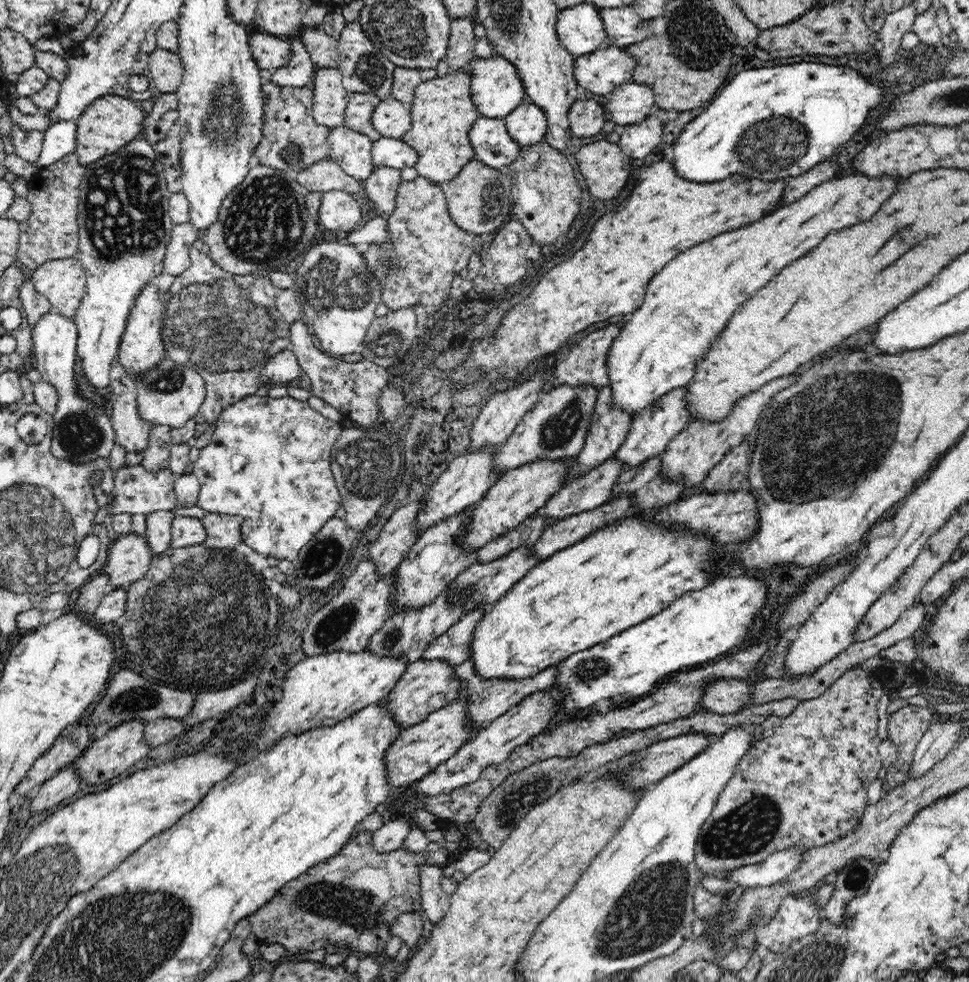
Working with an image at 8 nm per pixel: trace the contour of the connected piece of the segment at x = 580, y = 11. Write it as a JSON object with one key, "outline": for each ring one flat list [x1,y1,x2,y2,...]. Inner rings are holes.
{"outline":[[590,2,559,11,556,30,561,44,576,58,608,45,599,8]]}

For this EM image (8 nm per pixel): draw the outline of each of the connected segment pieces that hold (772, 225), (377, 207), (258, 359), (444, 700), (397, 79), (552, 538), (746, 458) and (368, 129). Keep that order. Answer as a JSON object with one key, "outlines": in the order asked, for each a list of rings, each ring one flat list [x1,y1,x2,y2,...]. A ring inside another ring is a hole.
{"outlines":[[[862,173,832,178,814,187,814,190,810,190,794,204,779,208,774,213,762,217,762,220,738,230,705,240,674,258,670,264,666,264,662,272,658,272,650,280,642,304,628,316,622,330,608,348,606,371,608,387,612,389,612,405,636,418,661,396,675,388,685,387,694,376,696,362,707,354,710,342,724,330,736,308,740,308,746,300,752,298,760,288,780,274,783,268,792,264,792,261,806,256,808,250,816,248,816,244,820,244,824,236,834,230,856,226,868,220,880,208,880,204,888,200,899,182,900,180,890,177,874,179]],[[378,166,362,182,362,194,366,200,372,202,373,217,388,219,394,214,397,190,402,182,401,170,391,166]],[[196,239,196,242,192,243,192,246,189,250,189,265,188,268,185,268,183,273,180,273,180,276,177,276,171,285,170,289,167,292,164,292,162,295,164,312,163,312,163,326,161,328,163,344,166,348,166,356,169,359,176,361,177,363,184,363,186,367,192,367,198,374,202,375,202,378,205,380,206,385,206,398,198,411,198,414,194,416,196,423,195,437,198,438,200,434,208,428,208,424,218,420,220,413,228,408,231,404,241,401,247,396,254,395,258,388,262,385,260,377,262,375,262,369,265,367,265,364,272,360,276,354,284,352,284,349,289,348,289,323,285,322,284,316,280,314,280,311,275,307,276,304,276,295,278,293,278,288,273,286,270,278,262,274,262,276,254,276,255,273,248,273,244,276,226,272,222,267,218,266,214,260,212,260,211,252,209,246,200,239],[214,296,222,298,222,302,214,302]],[[422,659,409,664,400,676,389,696,382,700,382,707,392,715,400,730,424,722,431,712,453,703,459,696,459,681,454,675,454,667,442,660]],[[396,68,394,70,394,84,392,97,404,104,410,105,416,98,416,88,428,80,437,78,437,70,416,69,416,68]],[[620,497,598,508,556,520,547,525,538,540,529,548,529,556,541,562,560,550,570,548,598,529,618,521,622,513,632,507,630,497]],[[746,439,732,447,703,480,706,494,736,492,740,488,748,490,750,486,744,480,749,476,751,451]],[[352,92,346,108,345,126,354,132,368,136,372,143,380,141,383,137,372,124,372,114,381,100,372,94,359,94]]]}

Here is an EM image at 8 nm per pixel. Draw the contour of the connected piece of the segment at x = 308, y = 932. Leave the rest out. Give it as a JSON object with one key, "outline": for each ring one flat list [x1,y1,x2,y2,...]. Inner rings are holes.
{"outline":[[374,831,360,832,354,840,328,860,309,868,303,875,284,885,260,910,251,914,251,932,260,942,282,944,290,956,298,953,314,952,326,948,328,944,344,947,348,952,386,955,386,942,393,937,393,922,404,913,421,910,420,871,426,865,442,868,444,864,434,864,420,852,410,852,404,848,389,852,378,852,373,845]]}

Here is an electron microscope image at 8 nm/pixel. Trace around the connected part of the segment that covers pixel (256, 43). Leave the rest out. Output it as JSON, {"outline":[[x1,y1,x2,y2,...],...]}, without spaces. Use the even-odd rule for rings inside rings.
{"outline":[[254,33,250,37,250,50,260,69,271,72,286,68,292,56,289,37,277,37,267,33]]}

